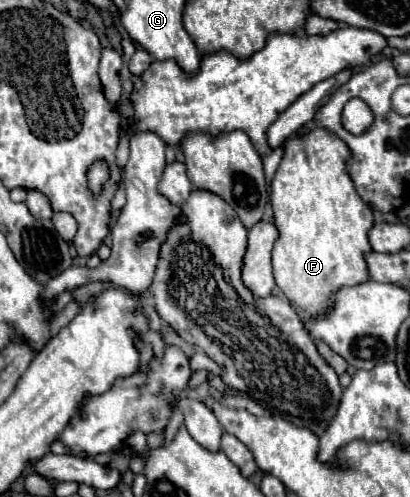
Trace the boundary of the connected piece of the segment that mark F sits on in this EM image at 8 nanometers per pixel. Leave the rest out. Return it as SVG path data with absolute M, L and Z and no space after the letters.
M311 126L309 132L293 134L285 140L283 160L271 182L269 198L275 218L273 224L279 232L279 238L275 240L271 252L275 282L279 290L283 290L283 294L289 298L289 302L297 304L297 308L305 308L305 312L321 312L333 288L341 288L345 284L361 284L361 280L369 278L369 272L365 268L365 252L371 252L367 230L373 226L373 212L355 190L355 184L347 170L347 158L351 158L351 150L343 140L339 140L327 128Z

